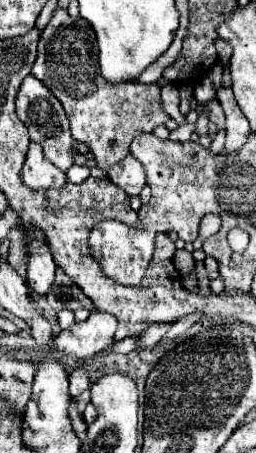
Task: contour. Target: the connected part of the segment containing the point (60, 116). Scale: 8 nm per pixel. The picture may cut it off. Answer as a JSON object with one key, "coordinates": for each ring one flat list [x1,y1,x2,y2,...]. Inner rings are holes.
{"coordinates":[[29,74,17,94,17,116,19,120,27,126,29,130,29,138,33,142,39,142,43,146,45,156,61,170,67,170,73,164,73,156,75,152,71,150,71,144,75,142,73,136,69,134,69,120,63,112,61,102,49,92,47,86,43,86,33,74]]}

